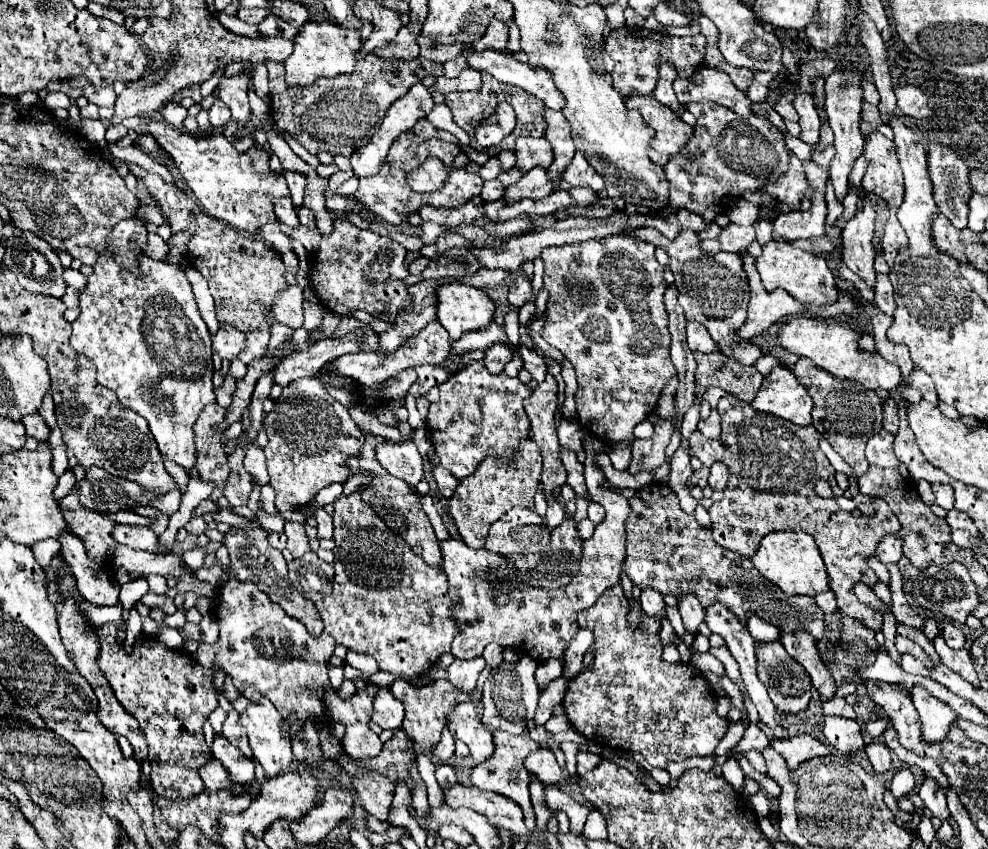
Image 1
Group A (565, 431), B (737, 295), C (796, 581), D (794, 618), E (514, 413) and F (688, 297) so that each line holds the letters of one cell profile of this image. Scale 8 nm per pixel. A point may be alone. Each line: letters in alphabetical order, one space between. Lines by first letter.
A
B F
C
D
E

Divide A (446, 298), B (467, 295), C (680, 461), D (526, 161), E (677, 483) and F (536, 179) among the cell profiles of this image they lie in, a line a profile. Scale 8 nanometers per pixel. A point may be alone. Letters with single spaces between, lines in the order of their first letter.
A B
C E
D
F

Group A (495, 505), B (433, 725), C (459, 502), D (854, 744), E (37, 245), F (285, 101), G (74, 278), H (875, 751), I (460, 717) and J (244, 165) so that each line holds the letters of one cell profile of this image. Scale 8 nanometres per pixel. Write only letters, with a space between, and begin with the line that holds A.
A C
B
D
E
F
G
H
I
J

